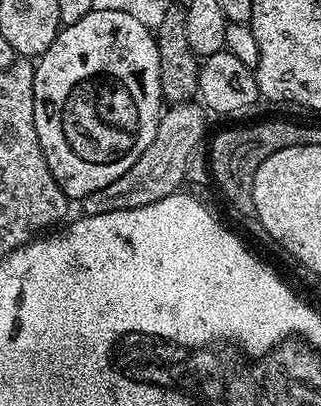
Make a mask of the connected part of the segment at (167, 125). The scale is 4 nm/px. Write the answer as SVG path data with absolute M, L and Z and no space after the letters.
M198 102L171 103L159 116L157 133L153 133L149 149L145 149L145 153L141 153L137 161L133 161L129 169L125 169L125 173L113 181L113 185L105 185L105 189L97 189L97 193L86 195L81 200L82 214L137 209L141 205L153 205L153 201L161 201L161 197L176 194L187 175L187 158L198 149L203 139L203 130L207 127L206 117L204 108Z

